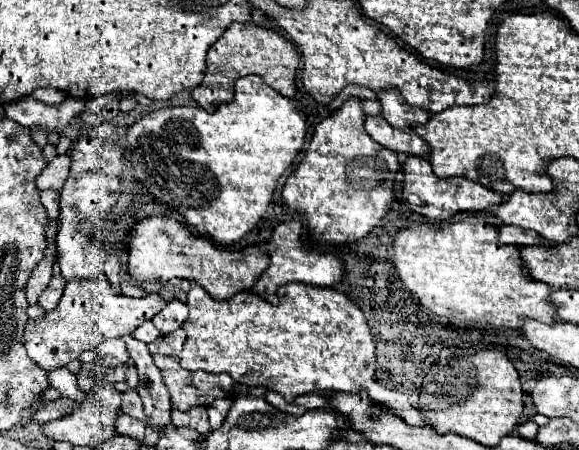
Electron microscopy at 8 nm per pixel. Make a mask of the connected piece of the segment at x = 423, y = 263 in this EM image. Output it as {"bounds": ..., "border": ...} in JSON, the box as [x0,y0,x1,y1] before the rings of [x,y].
{"bounds":[394,215,560,329],"border":[[[472,215],[446,227],[422,223],[402,229],[394,241],[394,259],[404,285],[436,315],[508,329],[522,329],[526,317],[548,325],[560,321],[550,301],[552,289],[530,275],[520,259],[520,247],[502,243],[484,217]]]}

